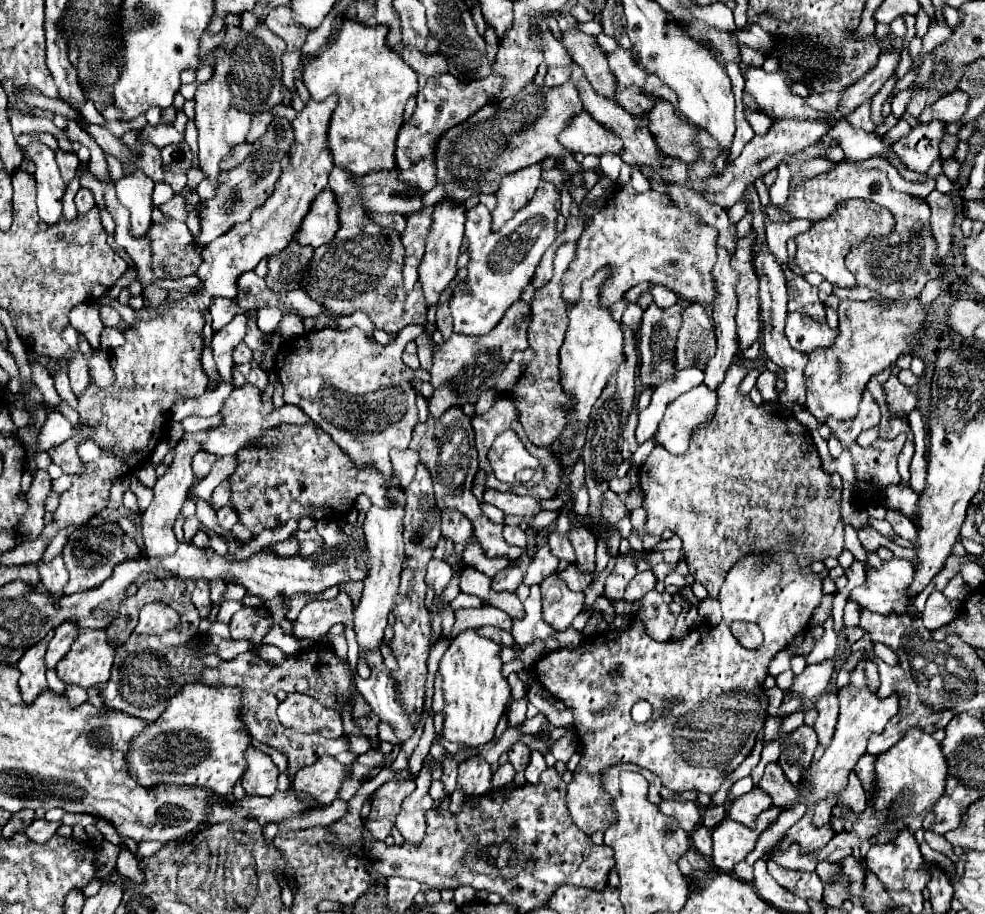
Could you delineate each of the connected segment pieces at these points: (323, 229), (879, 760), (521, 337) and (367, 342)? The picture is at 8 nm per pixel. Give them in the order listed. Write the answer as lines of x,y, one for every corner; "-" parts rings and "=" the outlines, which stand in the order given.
326,188
316,202
312,202
312,210
300,224
298,240
300,244
312,244
314,248
328,244
334,234
340,228
340,218
338,218
338,204
336,204
336,194
=
912,728
896,746
876,756
876,796
868,804
866,812
860,816
862,832
868,836
876,836
880,832
896,832
900,830
900,826
908,826
916,832
918,828
922,828
924,816
934,808
938,798
944,794
946,778
948,778
948,760
942,752
940,742
934,740
924,728
=
520,299
520,302
512,304
502,320
484,336
464,336
464,334
452,334
450,340
436,346
434,354
434,366
430,370
432,374
432,386
434,388
450,388
458,396
458,390
462,386
462,402
474,404
478,396
492,388
496,378
502,374
498,366
506,366
514,352
528,348
528,326
530,326
530,304
=
436,306
427,312
429,318
423,325
411,325
403,328
396,338
396,342
388,346
374,344
362,330
350,328
346,332
338,330
314,330
304,332
302,336
290,338
282,344
280,352
276,354
276,372
280,382
284,384
284,400
286,404
296,404
302,408
332,440
350,456
350,460
360,468
376,468
384,478
392,478
392,464
390,464
390,450
406,450
418,424
418,408
416,408
416,392
410,384
414,378
412,370
404,366
402,353
406,344
414,341
423,333
426,327
436,325

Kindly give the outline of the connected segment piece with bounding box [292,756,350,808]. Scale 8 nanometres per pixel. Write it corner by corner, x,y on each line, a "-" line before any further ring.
322,756
292,778
292,788
298,792
308,792
316,798
316,802
320,802
320,808
324,808
338,796
338,790
348,776
348,766
340,764
334,756

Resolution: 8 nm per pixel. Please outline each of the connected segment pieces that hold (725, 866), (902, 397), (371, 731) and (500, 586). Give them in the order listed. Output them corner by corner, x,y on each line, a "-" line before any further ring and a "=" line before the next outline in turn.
766,810
764,814
760,814
756,828
748,828
748,826
734,826
734,822
730,818
726,818
724,822
720,822
714,832
712,832
712,840
714,840
714,854
712,854
712,862
716,868
724,870
724,872
732,872
734,864
744,860
748,852
754,850
758,836
776,822
776,818
780,816
782,810
=
890,376
890,380
886,382
886,402
888,402
888,410
890,416
902,418
904,414
908,414
910,410
916,408
916,394
910,386
904,386
896,376
=
370,714
368,718
362,718
362,720
358,720
358,722
354,722
356,726
360,726
362,728
362,732
364,732
364,736
368,736
370,740
372,740
372,744
374,744
374,748
378,748
378,722
380,722
380,718
376,716
376,714
=
524,552
520,558
512,560
510,566
506,566
502,572
498,572
498,574
494,576
494,578
496,578
496,586
492,586
492,590
496,590
496,592
500,592
500,590
514,592
514,590
524,582
528,564
530,564
530,558
528,558
528,554

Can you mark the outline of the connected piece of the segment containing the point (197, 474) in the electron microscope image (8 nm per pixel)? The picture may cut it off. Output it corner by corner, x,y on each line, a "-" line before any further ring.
200,450
200,452
194,456
192,468
194,468
194,478
196,478
196,482
202,482
202,480
208,476
208,472
212,470
212,466
214,466
216,460
218,460
218,458
216,458
214,454
208,454
208,452
204,452
204,450

